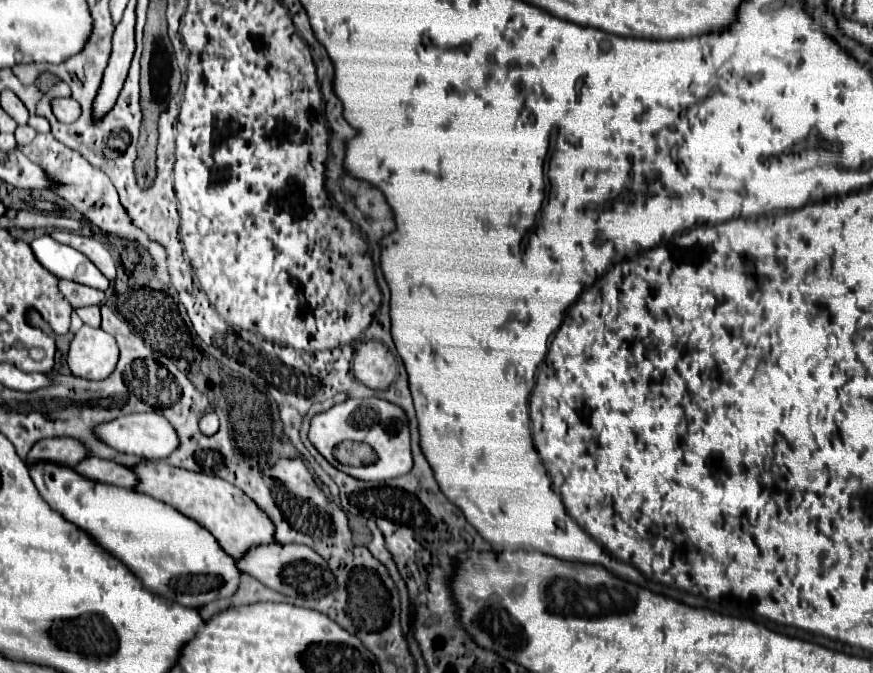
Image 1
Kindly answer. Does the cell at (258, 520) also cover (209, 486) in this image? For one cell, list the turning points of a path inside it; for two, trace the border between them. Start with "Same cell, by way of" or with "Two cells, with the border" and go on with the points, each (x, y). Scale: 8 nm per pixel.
Same cell, by way of (231, 502)

